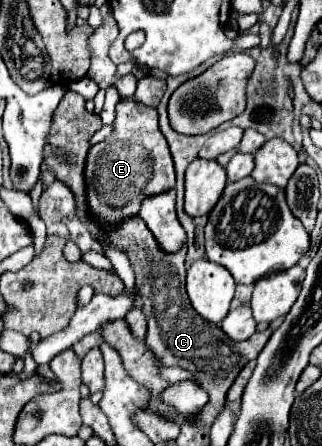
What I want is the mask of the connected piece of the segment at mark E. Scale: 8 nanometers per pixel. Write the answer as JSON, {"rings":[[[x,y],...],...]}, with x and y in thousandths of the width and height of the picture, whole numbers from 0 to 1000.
{"rings":[[[373,224],[348,300],[298,327],[280,327],[261,372],[267,404],[267,462],[273,484],[323,516],[342,520],[373,498],[429,484],[435,453],[460,439],[503,435],[547,417],[540,368],[516,309],[491,291],[484,242],[410,224]]]}

